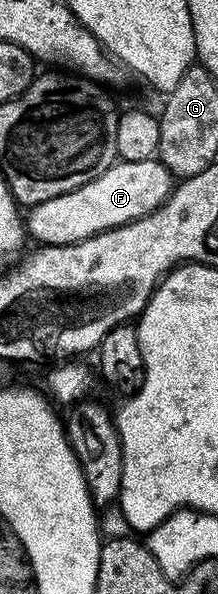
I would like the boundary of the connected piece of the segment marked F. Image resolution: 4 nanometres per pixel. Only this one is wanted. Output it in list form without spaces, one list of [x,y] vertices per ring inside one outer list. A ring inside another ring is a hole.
[[[157,158],[131,163],[116,161],[100,177],[60,197],[52,197],[36,207],[29,208],[24,226],[42,245],[79,243],[82,239],[131,223],[152,213],[169,197],[171,190],[170,170],[158,162]]]

